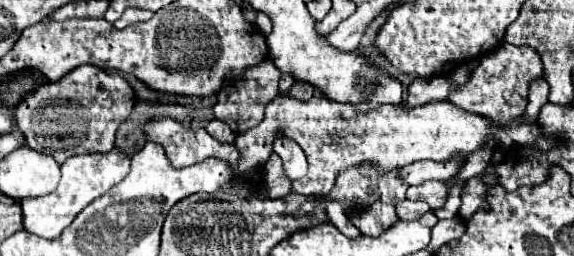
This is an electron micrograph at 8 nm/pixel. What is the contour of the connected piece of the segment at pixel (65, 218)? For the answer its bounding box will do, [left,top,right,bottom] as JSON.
[22,147,129,239]

